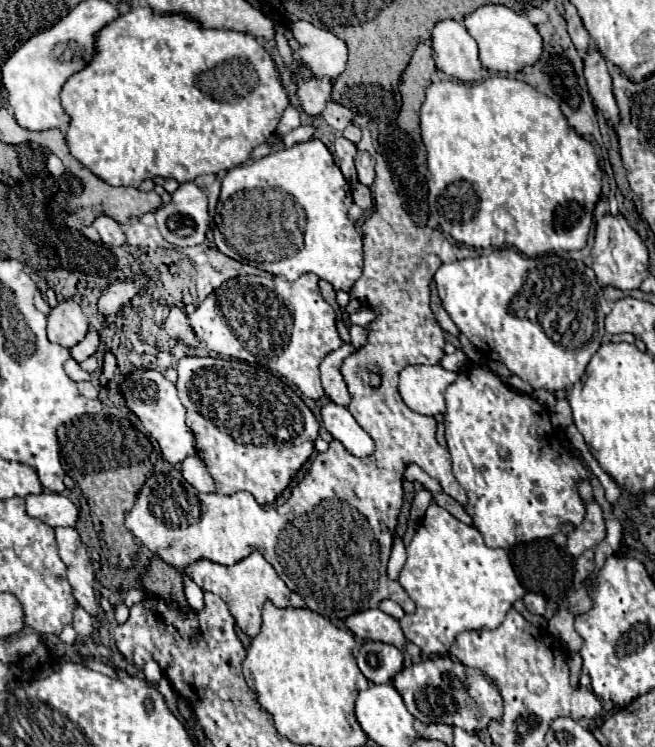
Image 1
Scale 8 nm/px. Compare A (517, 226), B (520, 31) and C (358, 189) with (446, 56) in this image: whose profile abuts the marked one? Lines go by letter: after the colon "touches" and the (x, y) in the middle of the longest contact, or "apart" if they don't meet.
A: touches (471, 82)
B: touches (476, 46)
C: apart

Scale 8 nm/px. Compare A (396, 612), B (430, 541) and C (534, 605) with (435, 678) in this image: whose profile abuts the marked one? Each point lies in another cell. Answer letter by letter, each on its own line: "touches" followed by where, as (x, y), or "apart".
A: apart
B: touches (437, 655)
C: apart

